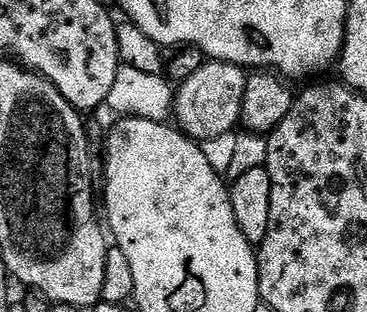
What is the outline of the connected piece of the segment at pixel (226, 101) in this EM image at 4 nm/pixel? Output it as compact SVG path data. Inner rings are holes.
M206 61L198 73L194 73L194 77L186 77L186 81L175 88L174 119L179 130L189 139L197 141L233 134L240 122L242 93L246 93L247 80L248 75L243 67L236 67L233 63Z

